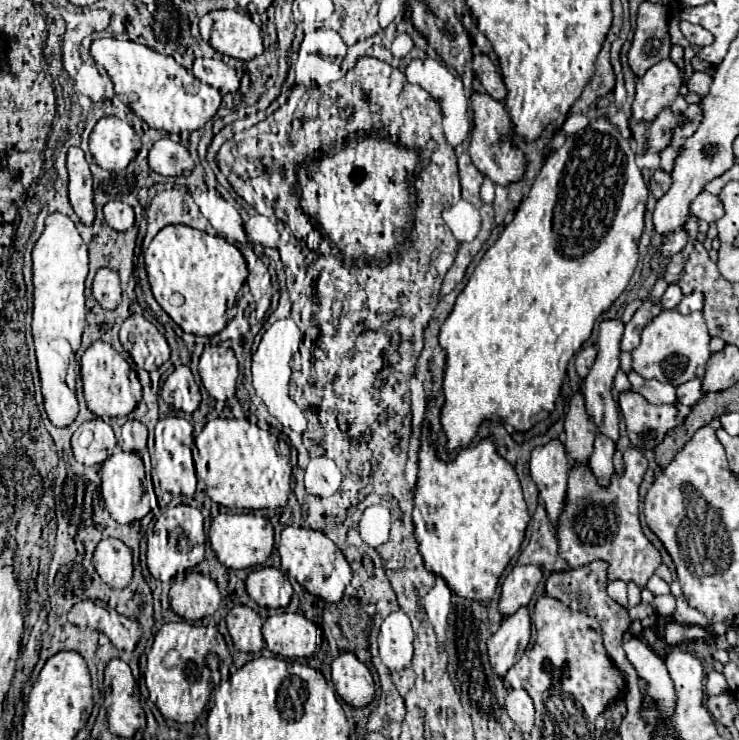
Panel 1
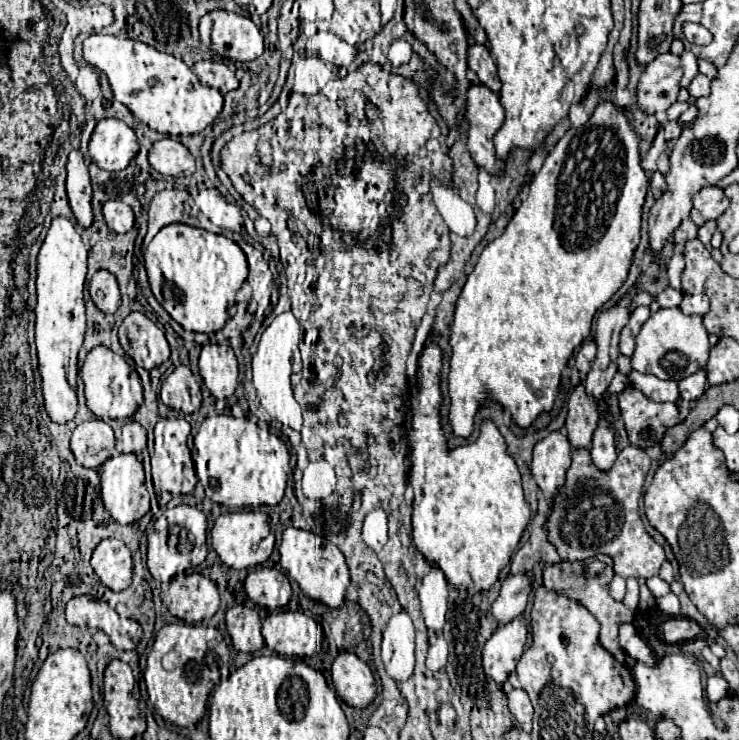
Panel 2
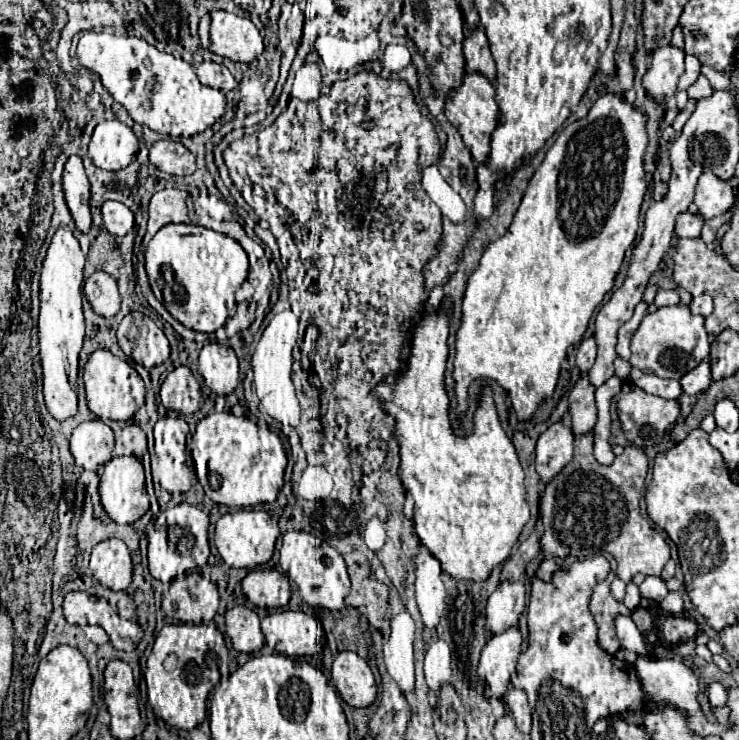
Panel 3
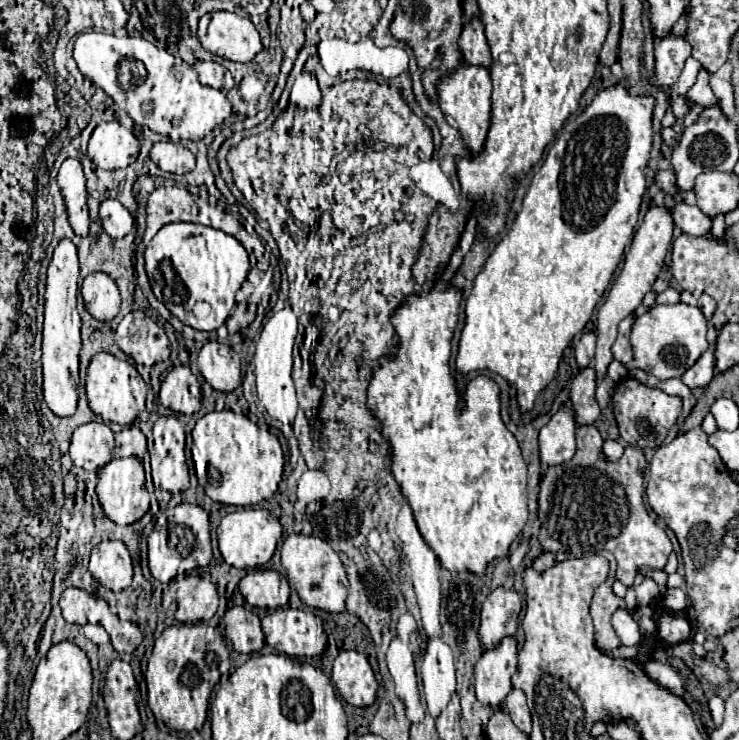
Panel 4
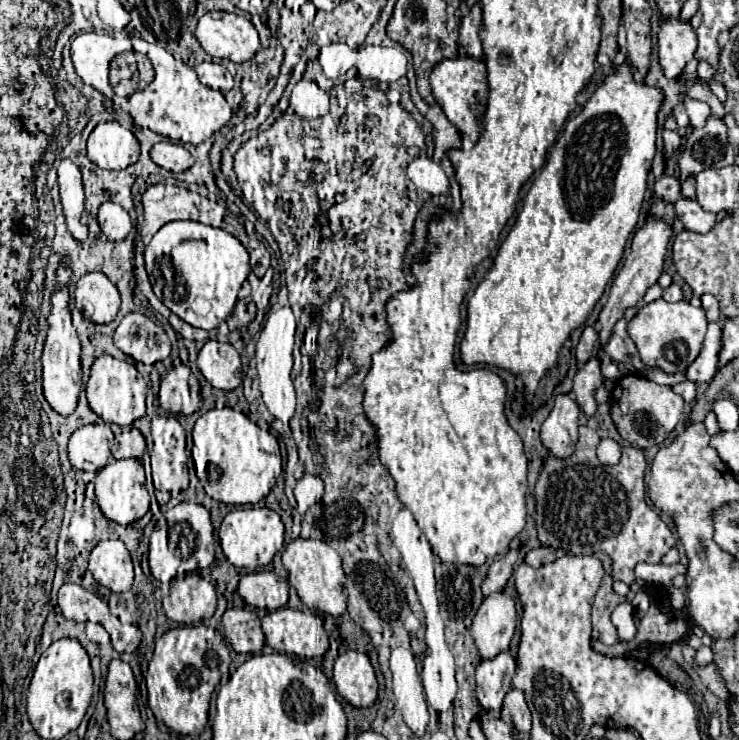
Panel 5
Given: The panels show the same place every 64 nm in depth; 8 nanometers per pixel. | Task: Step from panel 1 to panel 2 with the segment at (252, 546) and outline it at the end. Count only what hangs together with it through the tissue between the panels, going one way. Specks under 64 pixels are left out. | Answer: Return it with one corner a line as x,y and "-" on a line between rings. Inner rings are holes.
228,512
218,516
212,528
212,546
230,568
250,568
266,562
274,550
274,526
262,512

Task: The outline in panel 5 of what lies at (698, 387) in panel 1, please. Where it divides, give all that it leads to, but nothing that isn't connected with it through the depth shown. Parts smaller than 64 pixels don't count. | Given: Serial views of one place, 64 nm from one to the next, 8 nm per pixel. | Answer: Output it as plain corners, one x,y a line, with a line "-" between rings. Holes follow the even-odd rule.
710,322
708,332
706,332
706,340
704,340
704,348
702,348
700,356
688,366
686,380
698,384
698,382
710,382
714,378
716,368
718,368
718,352
722,346
720,336
722,336
720,324

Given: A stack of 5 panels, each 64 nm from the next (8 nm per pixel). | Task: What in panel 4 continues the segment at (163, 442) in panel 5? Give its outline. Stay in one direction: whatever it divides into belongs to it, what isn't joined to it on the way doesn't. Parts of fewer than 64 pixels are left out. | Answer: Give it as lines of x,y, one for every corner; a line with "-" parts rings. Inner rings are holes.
174,415
161,416
155,422
152,434
154,447
150,459
155,488
159,487
171,494
182,493
190,487
183,423

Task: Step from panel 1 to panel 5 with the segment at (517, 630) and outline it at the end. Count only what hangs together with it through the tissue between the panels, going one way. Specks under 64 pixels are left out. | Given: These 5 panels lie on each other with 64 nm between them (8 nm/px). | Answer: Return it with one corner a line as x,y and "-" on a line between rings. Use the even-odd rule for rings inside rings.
502,650
498,656
476,666
476,696
486,710
498,712
502,708
504,696
512,690
514,670
516,660
510,650

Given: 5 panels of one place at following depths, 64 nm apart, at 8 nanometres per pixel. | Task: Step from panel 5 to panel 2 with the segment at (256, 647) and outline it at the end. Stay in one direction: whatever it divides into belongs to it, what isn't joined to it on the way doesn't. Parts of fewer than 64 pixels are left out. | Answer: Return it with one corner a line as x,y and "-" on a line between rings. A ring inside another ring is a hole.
234,606
226,612
226,628
232,638
232,646
240,652
258,652
264,646
260,626
262,620
252,608

